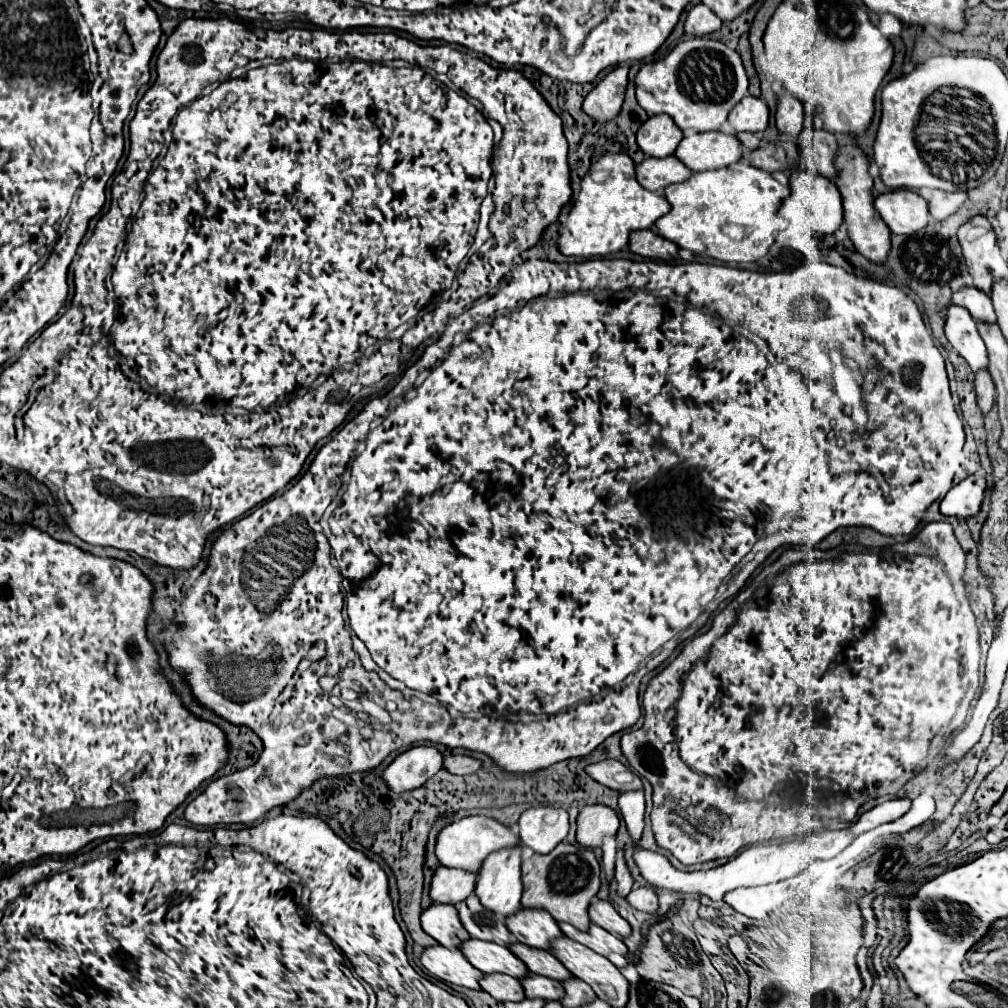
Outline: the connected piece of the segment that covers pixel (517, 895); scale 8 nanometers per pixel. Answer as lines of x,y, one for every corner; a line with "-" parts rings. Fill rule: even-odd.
520,847
490,853
476,881
474,893
478,895
480,903
498,915
510,917
522,909
522,891

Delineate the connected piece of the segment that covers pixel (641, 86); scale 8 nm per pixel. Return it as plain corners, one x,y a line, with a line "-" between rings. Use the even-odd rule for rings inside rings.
696,37
678,43
662,61
646,63
636,77
636,99
648,115
666,113
686,131
716,131
732,107
748,93
748,77
740,55
720,41

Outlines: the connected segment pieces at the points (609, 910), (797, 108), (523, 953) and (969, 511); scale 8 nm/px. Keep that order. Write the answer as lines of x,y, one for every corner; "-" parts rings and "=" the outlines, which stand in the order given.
594,899
590,905
590,919
600,925
602,929
618,935
618,937
628,937
632,933
632,927
626,919
622,919
618,915
618,911
612,907
612,903
602,901
602,899
=
792,95
778,97
778,111
776,111
778,133
798,139
804,129
804,121
806,121
804,105
796,97
792,97
=
524,943
510,945
510,951
516,953
516,957
536,975
550,977
550,979
556,979
556,981
568,981
572,977
568,973
568,969
564,969
564,965
548,951
540,951
540,949
528,947
=
970,475
952,487
946,497
940,501
940,513
950,517
968,519
980,511
980,505
986,495
986,479
980,475

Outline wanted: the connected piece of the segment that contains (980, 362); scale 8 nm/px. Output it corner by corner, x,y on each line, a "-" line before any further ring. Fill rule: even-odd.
950,305
946,321
946,337
950,345
968,361
974,373
988,369
988,353
982,337
978,335
976,321
964,307

